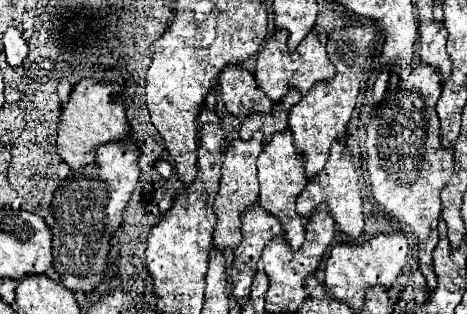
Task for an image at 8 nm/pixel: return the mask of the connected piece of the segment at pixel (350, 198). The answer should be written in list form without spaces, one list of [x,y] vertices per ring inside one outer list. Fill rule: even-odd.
[[[336,141],[332,145],[332,151],[330,151],[330,157],[328,157],[328,163],[324,167],[324,171],[320,175],[316,175],[316,179],[308,181],[308,185],[304,187],[304,191],[300,193],[300,199],[296,201],[296,211],[300,217],[304,219],[310,219],[312,211],[326,203],[328,209],[330,209],[330,215],[334,219],[334,223],[338,225],[338,229],[352,237],[352,239],[358,239],[364,235],[364,227],[366,227],[366,219],[364,219],[364,199],[366,195],[370,195],[373,198],[371,193],[370,179],[365,179],[363,177],[362,171],[362,161],[361,161],[361,175],[359,176],[354,163],[352,163],[352,155],[350,151],[346,149],[346,145],[342,141]],[[367,180],[367,181],[365,181]],[[369,186],[370,188],[367,188]]]

